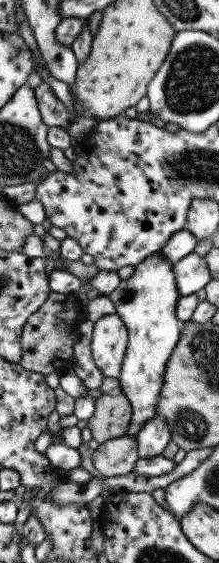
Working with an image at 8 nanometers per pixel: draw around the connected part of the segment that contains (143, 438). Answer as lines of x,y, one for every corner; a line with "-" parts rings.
161,414
149,421
137,437
139,457
151,458
161,455
173,439
171,429
171,425
167,424
167,418

